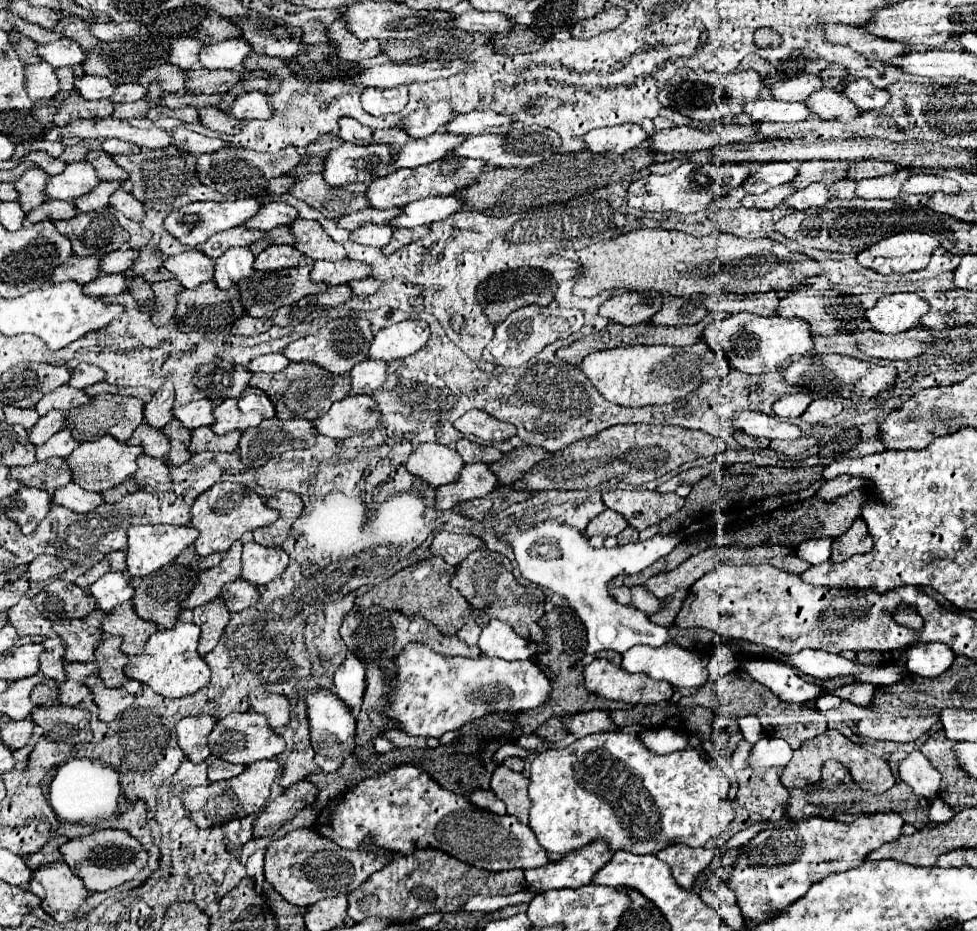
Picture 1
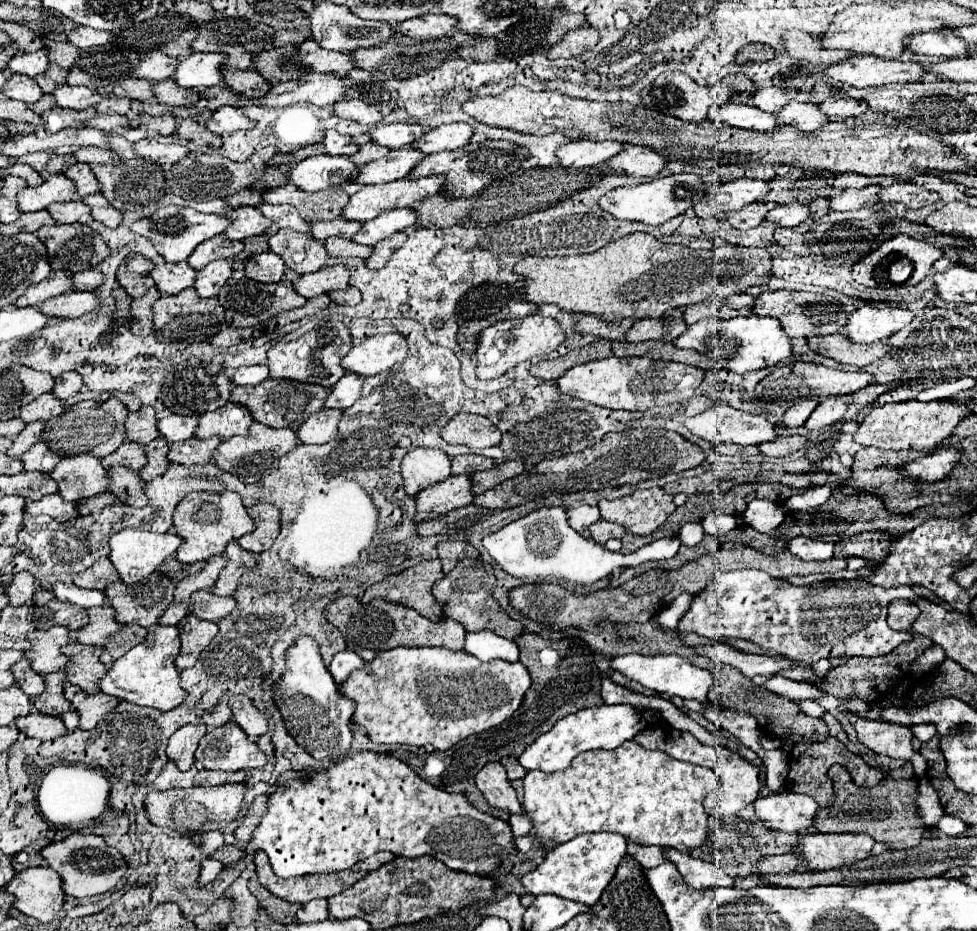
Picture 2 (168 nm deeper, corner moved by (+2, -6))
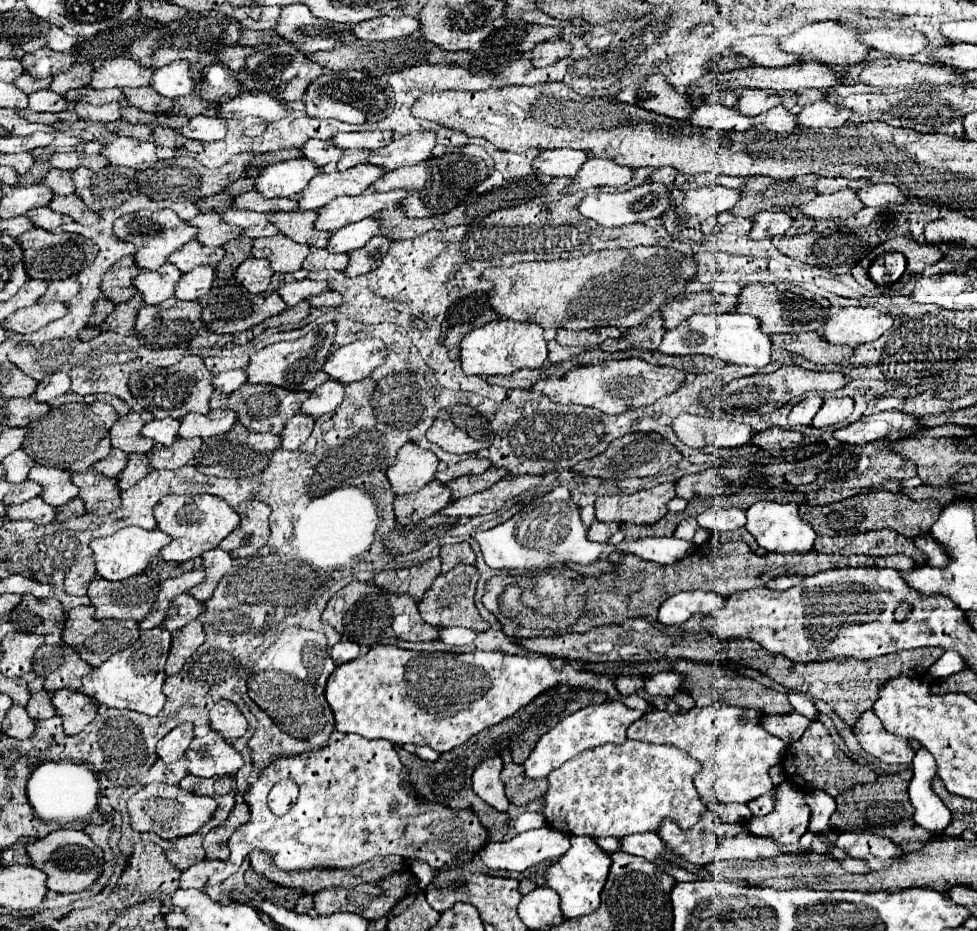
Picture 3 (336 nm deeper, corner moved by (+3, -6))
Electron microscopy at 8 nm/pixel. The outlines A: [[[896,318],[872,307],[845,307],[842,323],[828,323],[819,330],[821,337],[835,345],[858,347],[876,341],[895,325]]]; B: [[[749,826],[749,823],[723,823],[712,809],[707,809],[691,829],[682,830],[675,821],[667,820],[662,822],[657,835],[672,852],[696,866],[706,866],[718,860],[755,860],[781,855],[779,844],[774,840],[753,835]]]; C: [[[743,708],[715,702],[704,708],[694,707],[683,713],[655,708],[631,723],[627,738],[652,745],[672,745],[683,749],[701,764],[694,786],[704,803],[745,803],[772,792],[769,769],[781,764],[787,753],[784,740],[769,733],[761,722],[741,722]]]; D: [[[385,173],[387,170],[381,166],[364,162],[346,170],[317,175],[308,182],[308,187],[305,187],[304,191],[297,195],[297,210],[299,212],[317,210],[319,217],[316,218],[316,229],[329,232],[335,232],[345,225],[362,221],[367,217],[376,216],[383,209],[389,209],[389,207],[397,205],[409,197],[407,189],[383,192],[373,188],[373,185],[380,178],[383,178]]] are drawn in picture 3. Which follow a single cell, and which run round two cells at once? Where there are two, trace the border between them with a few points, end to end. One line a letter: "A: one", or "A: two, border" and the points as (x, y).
A: one
B: one
C: one
D: two, border (372, 187), (357, 194), (336, 196), (318, 211)

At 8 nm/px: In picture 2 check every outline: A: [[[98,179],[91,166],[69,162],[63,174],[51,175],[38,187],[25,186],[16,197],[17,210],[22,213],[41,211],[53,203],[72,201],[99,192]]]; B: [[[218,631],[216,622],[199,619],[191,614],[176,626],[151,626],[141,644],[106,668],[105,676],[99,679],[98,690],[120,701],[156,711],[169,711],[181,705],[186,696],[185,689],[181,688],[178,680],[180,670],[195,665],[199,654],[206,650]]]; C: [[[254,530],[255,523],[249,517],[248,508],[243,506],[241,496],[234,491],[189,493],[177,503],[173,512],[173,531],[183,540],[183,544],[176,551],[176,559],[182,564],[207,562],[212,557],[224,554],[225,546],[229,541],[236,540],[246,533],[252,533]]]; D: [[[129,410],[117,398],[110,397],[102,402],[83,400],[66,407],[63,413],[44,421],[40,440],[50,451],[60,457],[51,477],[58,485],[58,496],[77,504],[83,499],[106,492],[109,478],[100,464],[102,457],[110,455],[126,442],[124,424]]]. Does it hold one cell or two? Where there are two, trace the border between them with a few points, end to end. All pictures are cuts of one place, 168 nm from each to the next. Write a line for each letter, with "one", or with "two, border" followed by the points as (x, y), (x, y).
A: two, border (61, 175), (73, 185), (77, 196)
B: two, border (176, 626), (179, 650), (173, 661), (179, 670)
C: one
D: two, border (60, 458), (62, 456), (88, 453), (100, 459)

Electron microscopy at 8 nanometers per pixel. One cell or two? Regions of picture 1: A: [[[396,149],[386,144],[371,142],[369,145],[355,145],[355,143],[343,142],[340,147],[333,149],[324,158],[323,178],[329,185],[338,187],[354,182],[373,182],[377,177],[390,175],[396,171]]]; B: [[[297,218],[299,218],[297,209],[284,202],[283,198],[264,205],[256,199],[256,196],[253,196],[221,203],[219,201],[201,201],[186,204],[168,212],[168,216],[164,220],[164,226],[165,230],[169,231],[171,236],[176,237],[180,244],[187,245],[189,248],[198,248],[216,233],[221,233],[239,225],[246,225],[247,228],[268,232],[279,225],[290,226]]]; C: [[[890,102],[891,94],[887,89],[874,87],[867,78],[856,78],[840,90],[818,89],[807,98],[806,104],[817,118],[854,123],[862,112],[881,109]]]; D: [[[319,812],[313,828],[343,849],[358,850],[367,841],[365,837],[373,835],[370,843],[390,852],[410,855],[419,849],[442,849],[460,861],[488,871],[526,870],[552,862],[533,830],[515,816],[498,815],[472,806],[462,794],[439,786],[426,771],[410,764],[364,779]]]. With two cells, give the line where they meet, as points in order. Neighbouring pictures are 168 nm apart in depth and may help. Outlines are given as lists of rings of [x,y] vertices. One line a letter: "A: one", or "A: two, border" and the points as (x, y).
A: one
B: two, border (264, 205), (255, 214), (246, 224)
C: two, border (841, 89), (851, 101), (862, 111)
D: one

